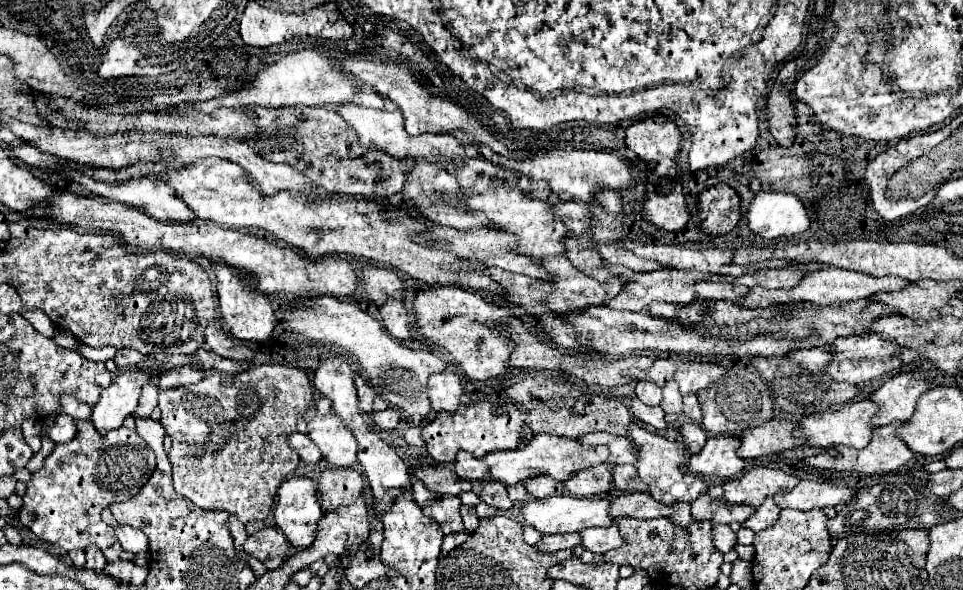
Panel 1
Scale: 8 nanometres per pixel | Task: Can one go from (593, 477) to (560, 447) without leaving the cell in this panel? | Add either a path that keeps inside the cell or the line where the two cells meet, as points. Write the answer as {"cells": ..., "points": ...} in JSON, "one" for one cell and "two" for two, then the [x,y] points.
{"cells":"two","points":[[563,481],[581,469],[593,468],[594,466],[607,463]]}

